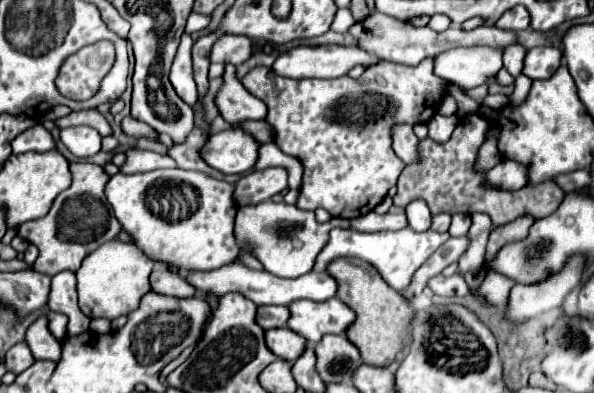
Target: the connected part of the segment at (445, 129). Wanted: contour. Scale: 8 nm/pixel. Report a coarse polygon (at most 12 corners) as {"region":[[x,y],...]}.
{"region":[[436,113],[428,121],[428,137],[446,143],[458,117]]}

